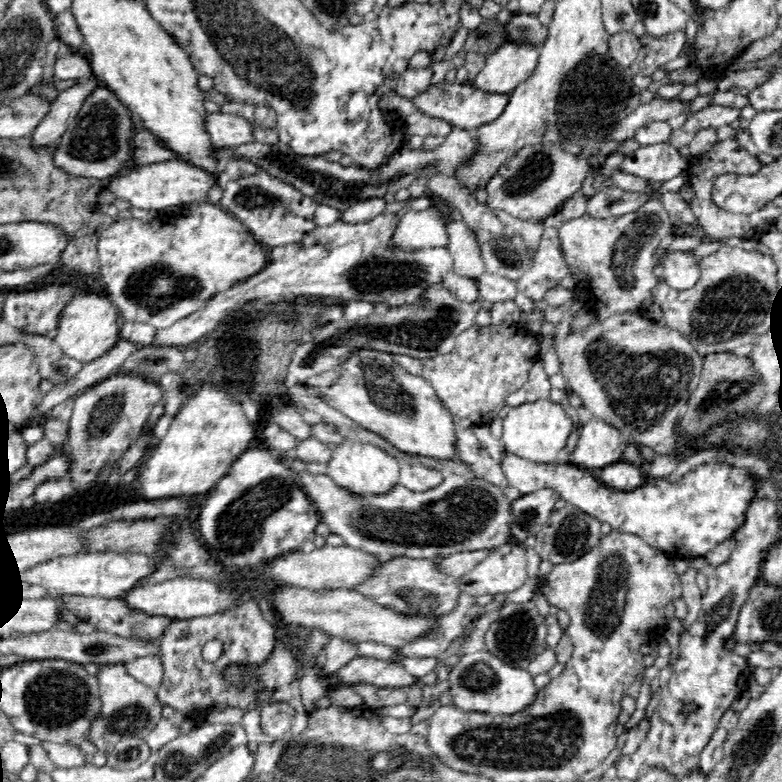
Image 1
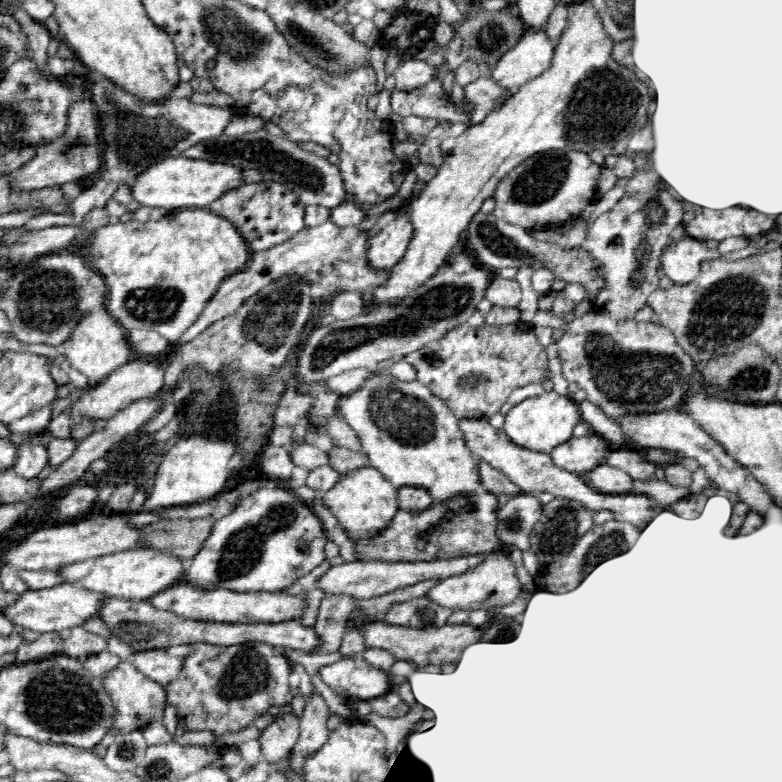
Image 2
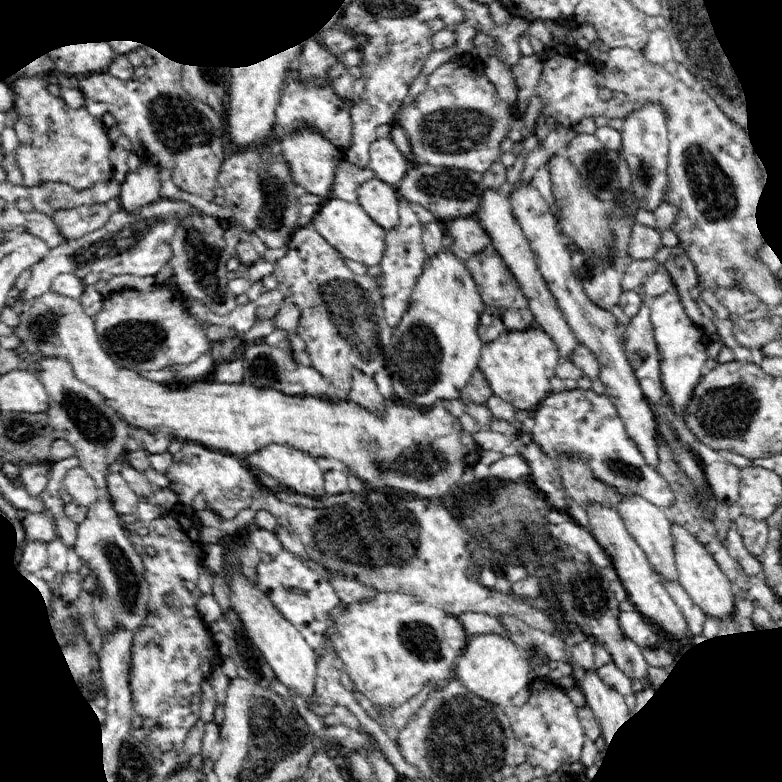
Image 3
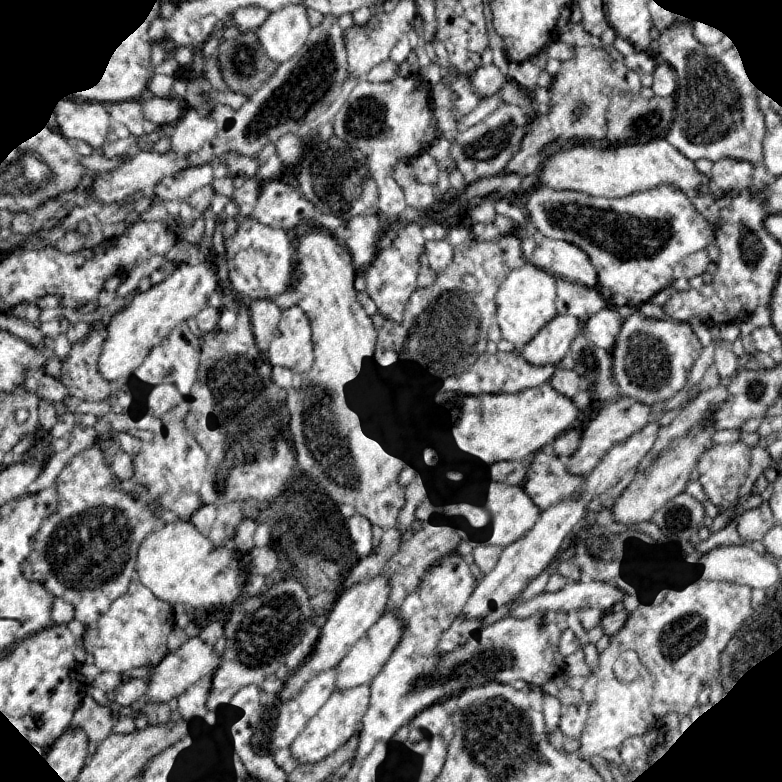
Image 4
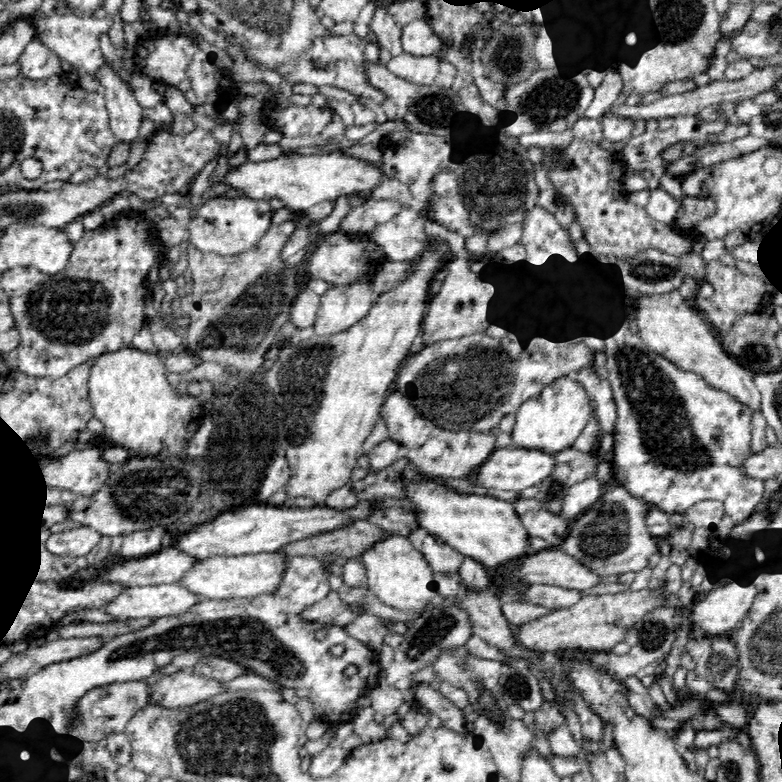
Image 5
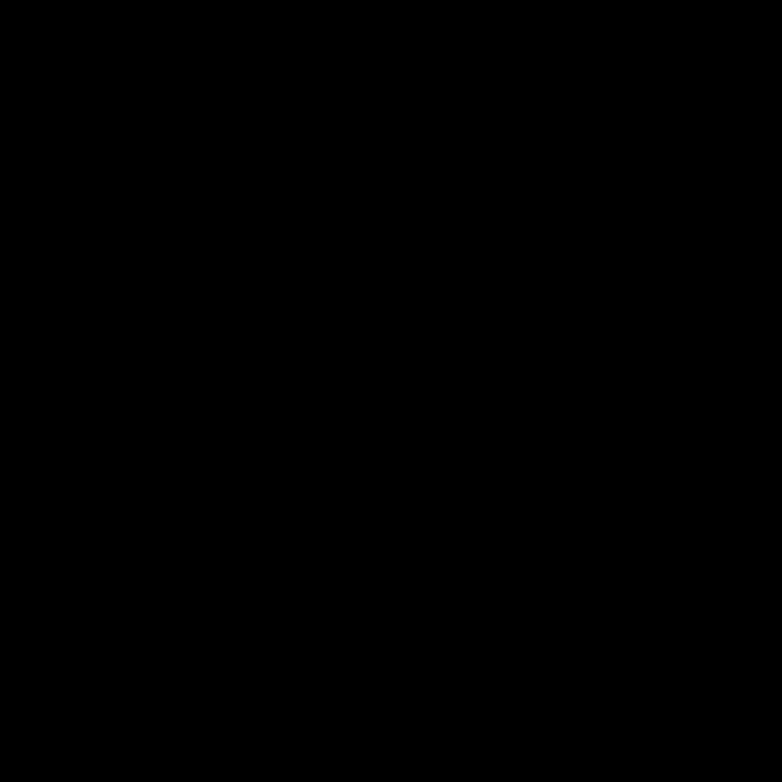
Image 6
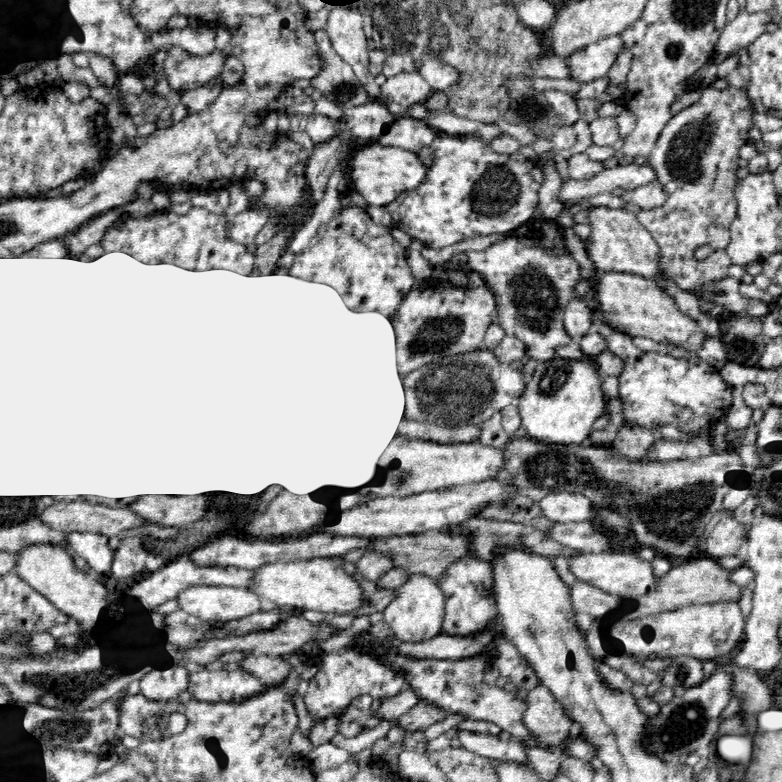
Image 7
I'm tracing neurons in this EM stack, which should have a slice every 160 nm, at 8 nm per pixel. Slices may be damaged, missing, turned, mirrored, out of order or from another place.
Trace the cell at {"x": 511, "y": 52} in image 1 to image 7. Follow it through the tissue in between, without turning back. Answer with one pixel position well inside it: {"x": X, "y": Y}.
{"x": 591, "y": 64}

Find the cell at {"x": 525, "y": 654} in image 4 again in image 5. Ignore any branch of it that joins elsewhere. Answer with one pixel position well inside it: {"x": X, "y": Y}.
{"x": 266, "y": 634}

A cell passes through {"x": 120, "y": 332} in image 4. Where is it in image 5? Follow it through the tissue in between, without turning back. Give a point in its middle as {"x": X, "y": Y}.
{"x": 301, "y": 181}

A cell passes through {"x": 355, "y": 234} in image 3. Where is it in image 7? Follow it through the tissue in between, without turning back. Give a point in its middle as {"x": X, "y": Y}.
{"x": 560, "y": 403}

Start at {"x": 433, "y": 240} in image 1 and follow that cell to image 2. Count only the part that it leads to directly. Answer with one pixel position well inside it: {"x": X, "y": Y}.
{"x": 387, "y": 249}

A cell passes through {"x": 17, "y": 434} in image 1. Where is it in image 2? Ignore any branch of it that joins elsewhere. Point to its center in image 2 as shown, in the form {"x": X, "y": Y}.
{"x": 33, "y": 457}

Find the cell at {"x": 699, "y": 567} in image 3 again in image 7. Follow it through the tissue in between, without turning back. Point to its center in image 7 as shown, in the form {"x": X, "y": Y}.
{"x": 222, "y": 604}

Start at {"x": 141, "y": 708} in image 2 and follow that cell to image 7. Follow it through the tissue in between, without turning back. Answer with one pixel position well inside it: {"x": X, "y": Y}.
{"x": 223, "y": 685}

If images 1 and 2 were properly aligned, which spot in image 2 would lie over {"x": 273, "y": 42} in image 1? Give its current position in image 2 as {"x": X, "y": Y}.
{"x": 266, "y": 36}

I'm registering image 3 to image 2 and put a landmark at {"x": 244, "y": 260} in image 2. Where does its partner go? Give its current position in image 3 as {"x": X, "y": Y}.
{"x": 337, "y": 586}

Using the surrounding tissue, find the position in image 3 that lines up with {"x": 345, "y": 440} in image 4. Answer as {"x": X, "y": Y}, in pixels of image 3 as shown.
{"x": 422, "y": 450}

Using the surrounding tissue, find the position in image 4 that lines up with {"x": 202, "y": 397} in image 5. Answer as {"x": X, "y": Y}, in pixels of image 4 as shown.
{"x": 255, "y": 520}

